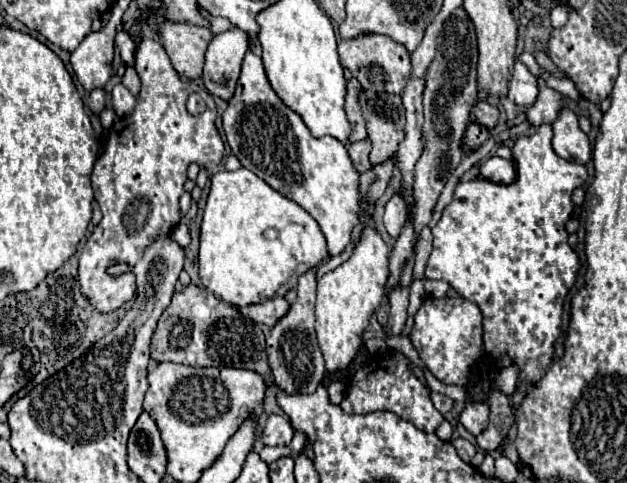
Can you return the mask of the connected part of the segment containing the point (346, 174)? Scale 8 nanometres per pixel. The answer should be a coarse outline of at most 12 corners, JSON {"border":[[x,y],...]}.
{"border":[[244,56],[222,126],[242,166],[320,224],[330,256],[362,214],[342,142],[310,136]]}

